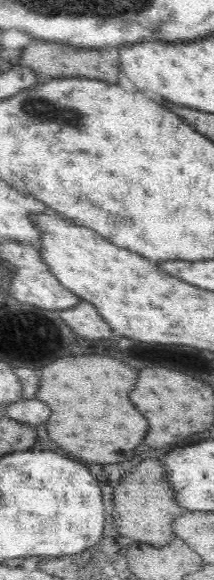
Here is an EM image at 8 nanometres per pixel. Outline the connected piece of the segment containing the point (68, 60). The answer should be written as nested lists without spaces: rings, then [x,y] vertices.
[[[33,39],[20,54],[18,60],[19,65],[26,66],[37,75],[38,81],[41,83],[49,82],[49,78],[75,78],[75,76],[83,76],[83,78],[97,78],[103,82],[115,82],[117,76],[121,78],[123,73],[120,70],[120,58],[118,49],[113,47],[105,47],[100,49],[86,49],[70,47],[61,43],[54,43],[44,39]]]

